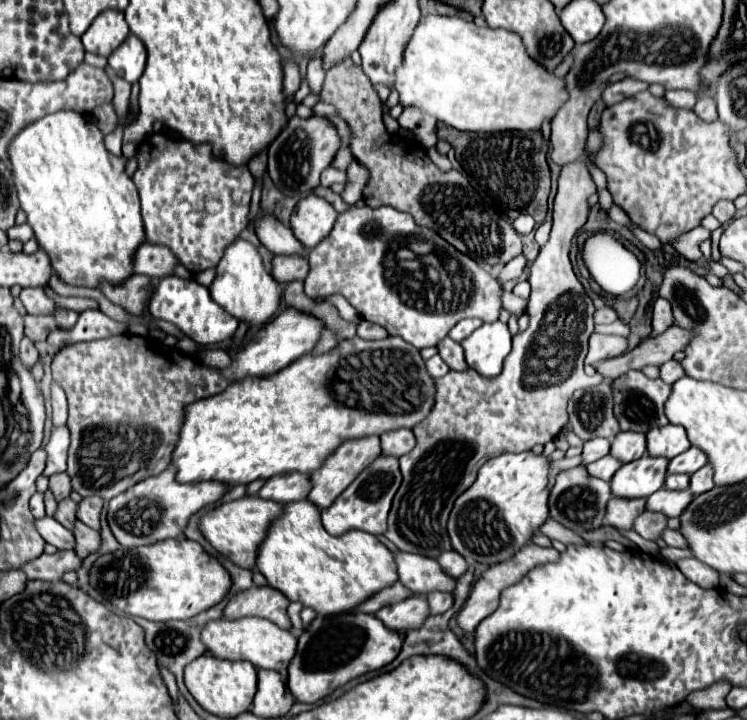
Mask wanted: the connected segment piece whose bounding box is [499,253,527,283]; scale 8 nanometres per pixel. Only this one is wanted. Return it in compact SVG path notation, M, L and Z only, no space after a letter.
M521 253L521 255L513 257L513 259L503 267L503 271L501 271L501 275L499 275L499 281L505 283L505 281L517 279L517 277L525 271L525 267L527 267L527 257Z

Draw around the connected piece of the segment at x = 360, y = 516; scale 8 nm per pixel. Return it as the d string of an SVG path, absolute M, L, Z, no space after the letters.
M377 457L337 499L329 509L323 509L323 527L329 535L337 537L351 529L361 529L373 535L383 535L387 531L387 513L391 509L391 499L401 485L399 461L395 457Z

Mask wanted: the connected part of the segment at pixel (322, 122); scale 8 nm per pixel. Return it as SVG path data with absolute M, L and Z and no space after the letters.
M291 117L287 127L279 133L279 137L269 145L269 177L273 179L275 187L283 191L287 197L307 197L317 185L319 175L323 169L327 169L339 149L339 135L335 125L329 117Z

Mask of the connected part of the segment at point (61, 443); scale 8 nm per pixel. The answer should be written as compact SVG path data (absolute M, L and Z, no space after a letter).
M53 427L51 439L45 447L45 451L47 451L47 467L43 471L45 477L63 473L67 469L67 447L69 447L69 429Z

